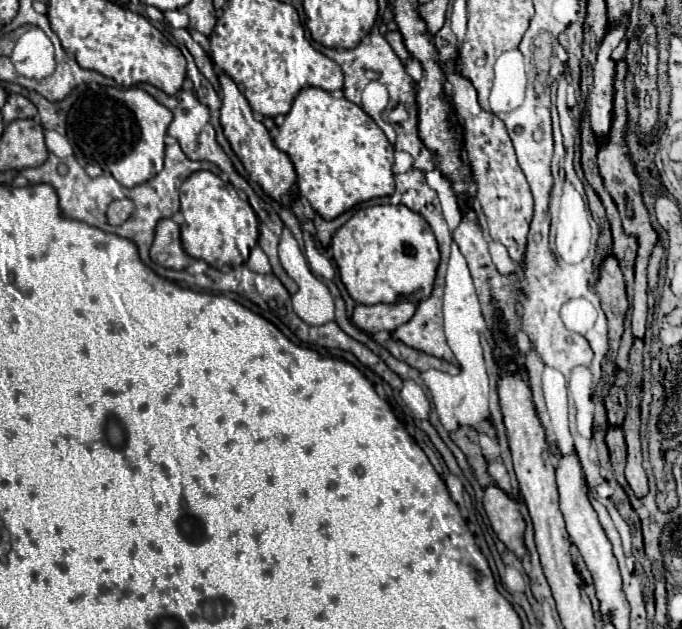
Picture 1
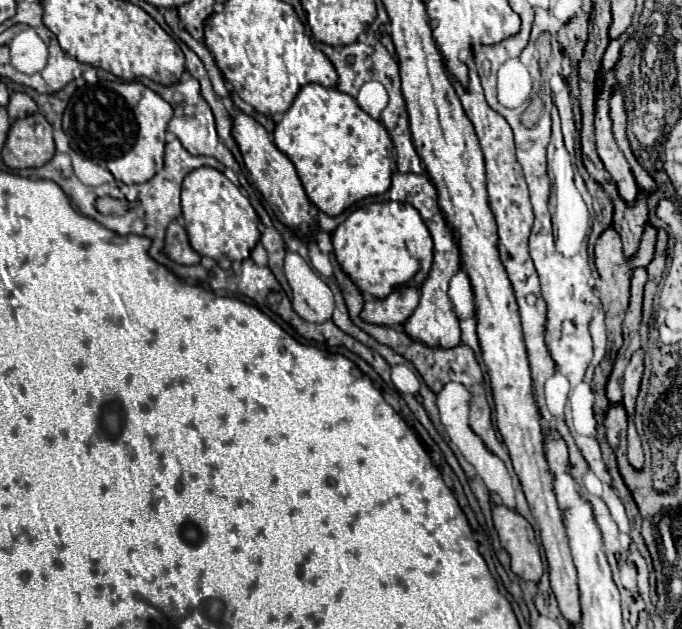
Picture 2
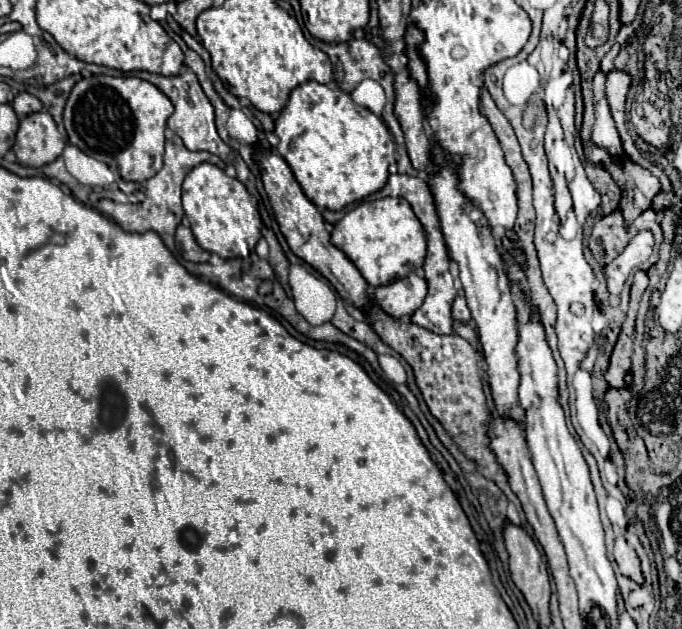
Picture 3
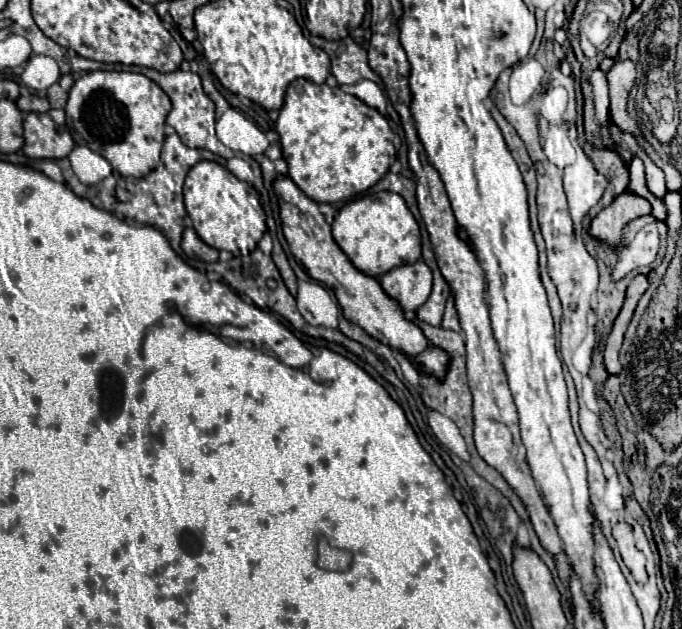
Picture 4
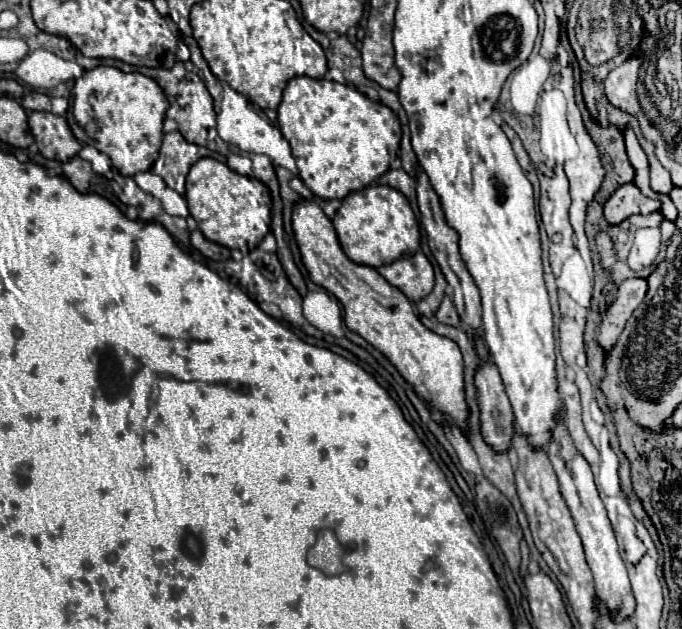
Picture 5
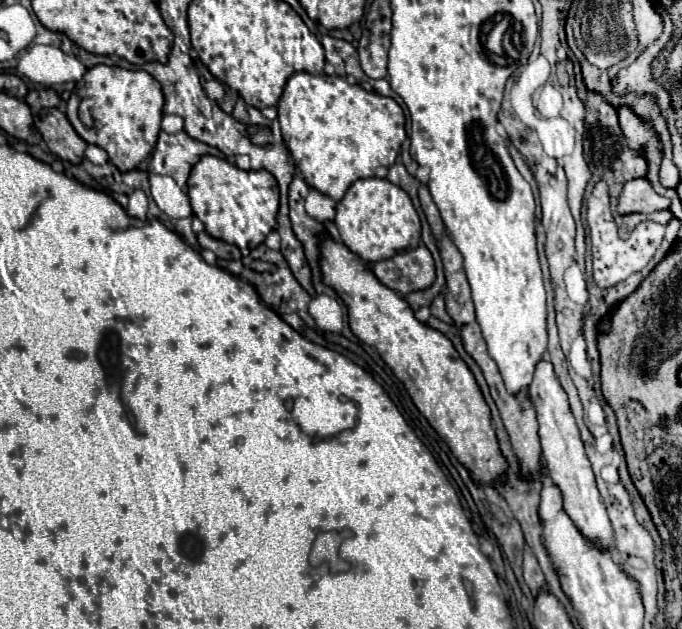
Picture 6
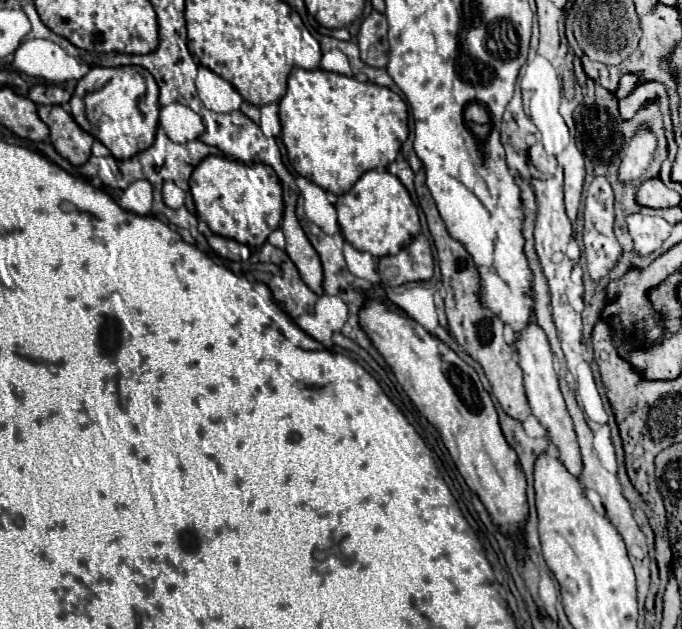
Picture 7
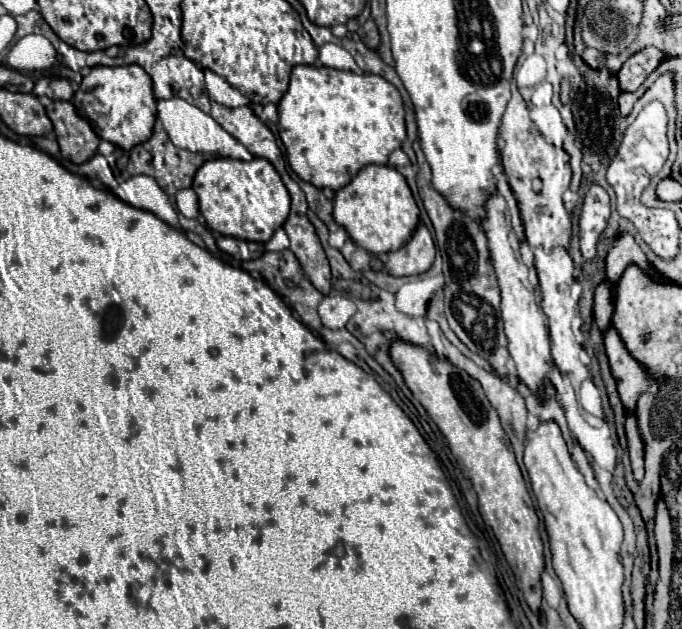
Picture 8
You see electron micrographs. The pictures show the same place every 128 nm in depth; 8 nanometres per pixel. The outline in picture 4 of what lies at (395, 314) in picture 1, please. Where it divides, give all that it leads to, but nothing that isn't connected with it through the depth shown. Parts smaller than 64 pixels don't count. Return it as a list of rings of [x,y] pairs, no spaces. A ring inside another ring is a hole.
[[[424,260],[416,264],[404,264],[380,278],[382,290],[398,300],[404,312],[418,310],[430,296],[432,290],[432,272]]]

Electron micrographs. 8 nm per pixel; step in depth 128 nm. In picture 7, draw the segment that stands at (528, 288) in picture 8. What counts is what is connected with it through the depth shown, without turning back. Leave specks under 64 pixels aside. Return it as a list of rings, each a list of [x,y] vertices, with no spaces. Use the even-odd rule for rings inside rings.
[[[528,324],[522,332],[516,334],[516,352],[518,352],[518,364],[524,372],[524,388],[526,388],[526,396],[528,396],[532,414],[536,416],[540,426],[546,430],[548,442],[556,446],[558,460],[564,464],[564,468],[568,472],[572,472],[572,476],[580,478],[584,464],[582,464],[576,432],[574,432],[574,424],[566,410],[562,392],[558,388],[558,372],[554,368],[554,354],[548,346],[546,334],[542,332],[542,328],[538,324]]]

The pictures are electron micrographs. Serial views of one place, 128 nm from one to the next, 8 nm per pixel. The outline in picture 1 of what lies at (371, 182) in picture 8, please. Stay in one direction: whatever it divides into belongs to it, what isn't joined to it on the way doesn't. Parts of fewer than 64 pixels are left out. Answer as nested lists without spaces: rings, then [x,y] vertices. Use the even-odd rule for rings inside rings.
[[[382,204],[360,208],[330,242],[332,258],[338,264],[340,280],[358,304],[392,304],[412,296],[418,304],[432,294],[440,252],[428,222],[410,208]]]

